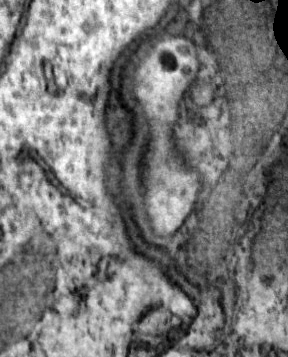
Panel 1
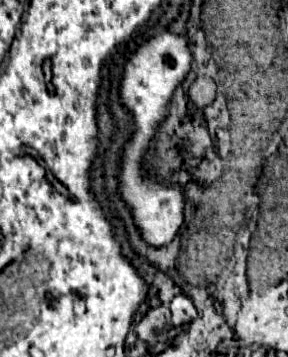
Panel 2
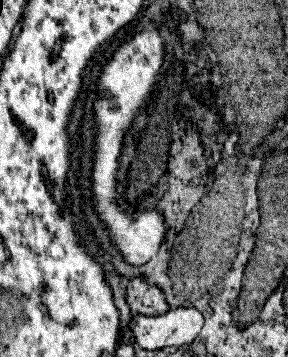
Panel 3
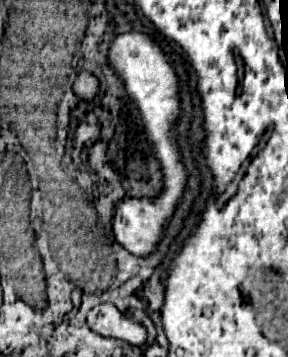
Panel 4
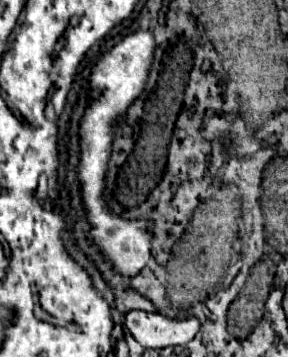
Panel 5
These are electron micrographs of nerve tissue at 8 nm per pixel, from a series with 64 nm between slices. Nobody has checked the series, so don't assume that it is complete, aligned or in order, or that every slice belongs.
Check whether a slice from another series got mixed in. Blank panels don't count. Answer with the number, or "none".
none

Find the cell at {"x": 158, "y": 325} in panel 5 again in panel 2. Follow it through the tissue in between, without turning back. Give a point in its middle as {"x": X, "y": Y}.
{"x": 182, "y": 307}

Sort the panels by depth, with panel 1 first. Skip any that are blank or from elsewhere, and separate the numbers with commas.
1, 2, 4, 3, 5

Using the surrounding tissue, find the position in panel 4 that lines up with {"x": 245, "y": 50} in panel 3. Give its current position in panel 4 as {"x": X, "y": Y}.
{"x": 42, "y": 50}

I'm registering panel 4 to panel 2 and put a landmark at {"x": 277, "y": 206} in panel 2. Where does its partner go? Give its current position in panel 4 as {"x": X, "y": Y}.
{"x": 10, "y": 206}

